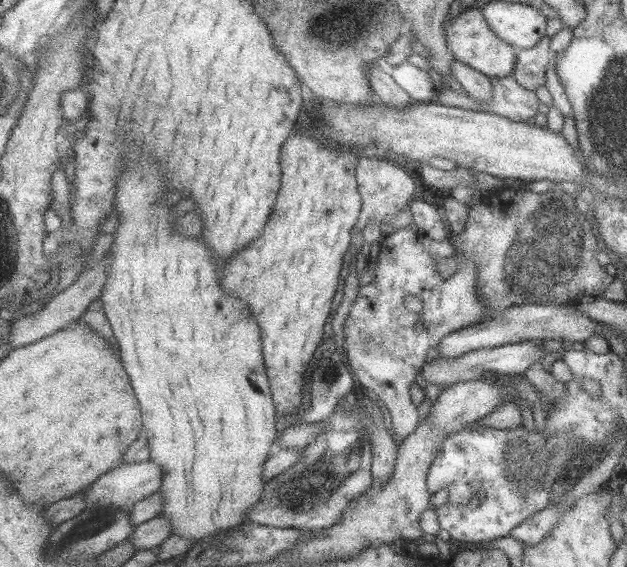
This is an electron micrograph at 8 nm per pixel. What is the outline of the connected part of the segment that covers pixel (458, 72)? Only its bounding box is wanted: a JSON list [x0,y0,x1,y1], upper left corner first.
[451,60,493,102]

